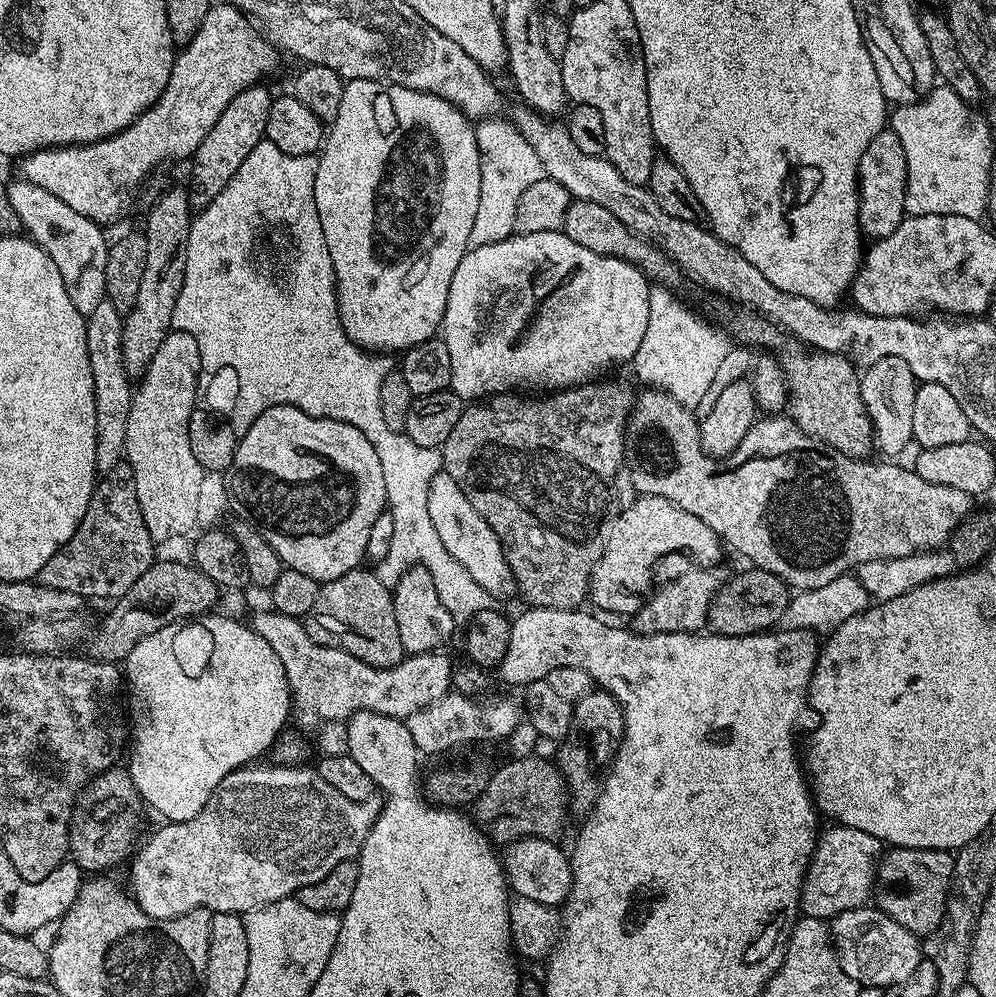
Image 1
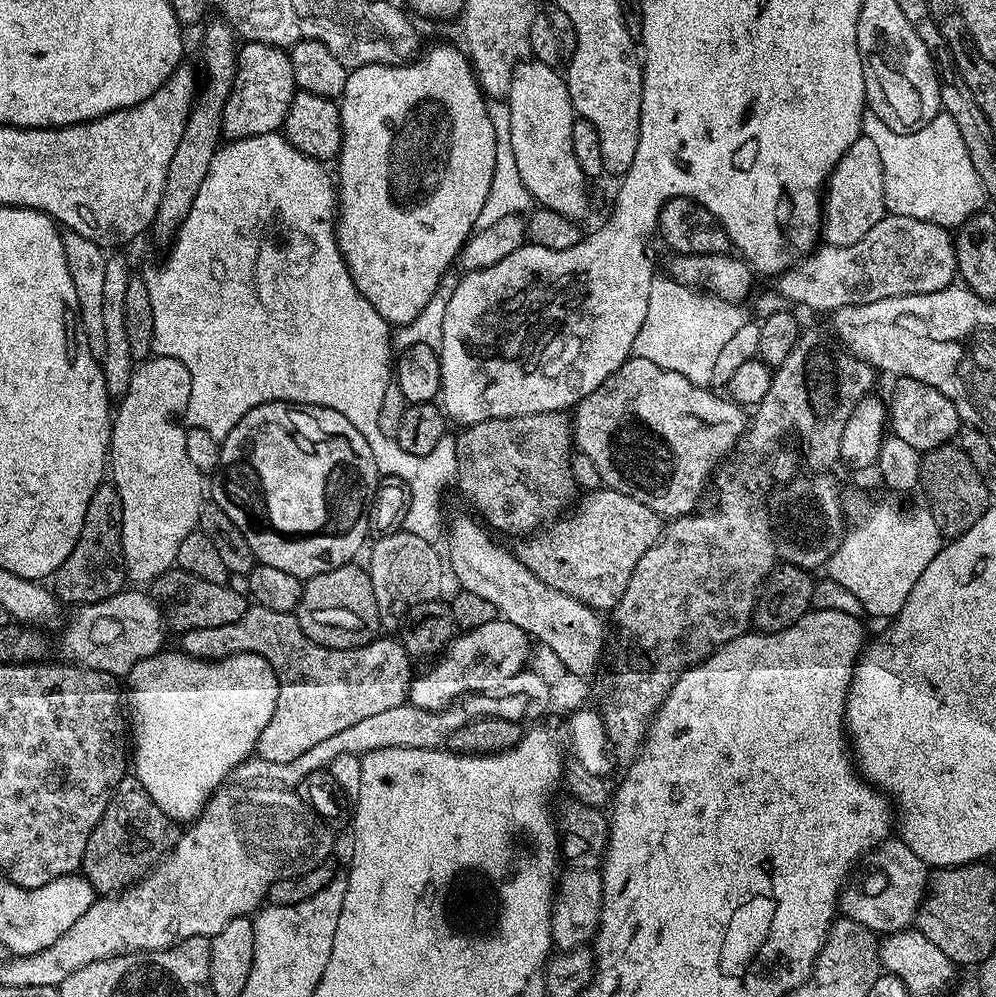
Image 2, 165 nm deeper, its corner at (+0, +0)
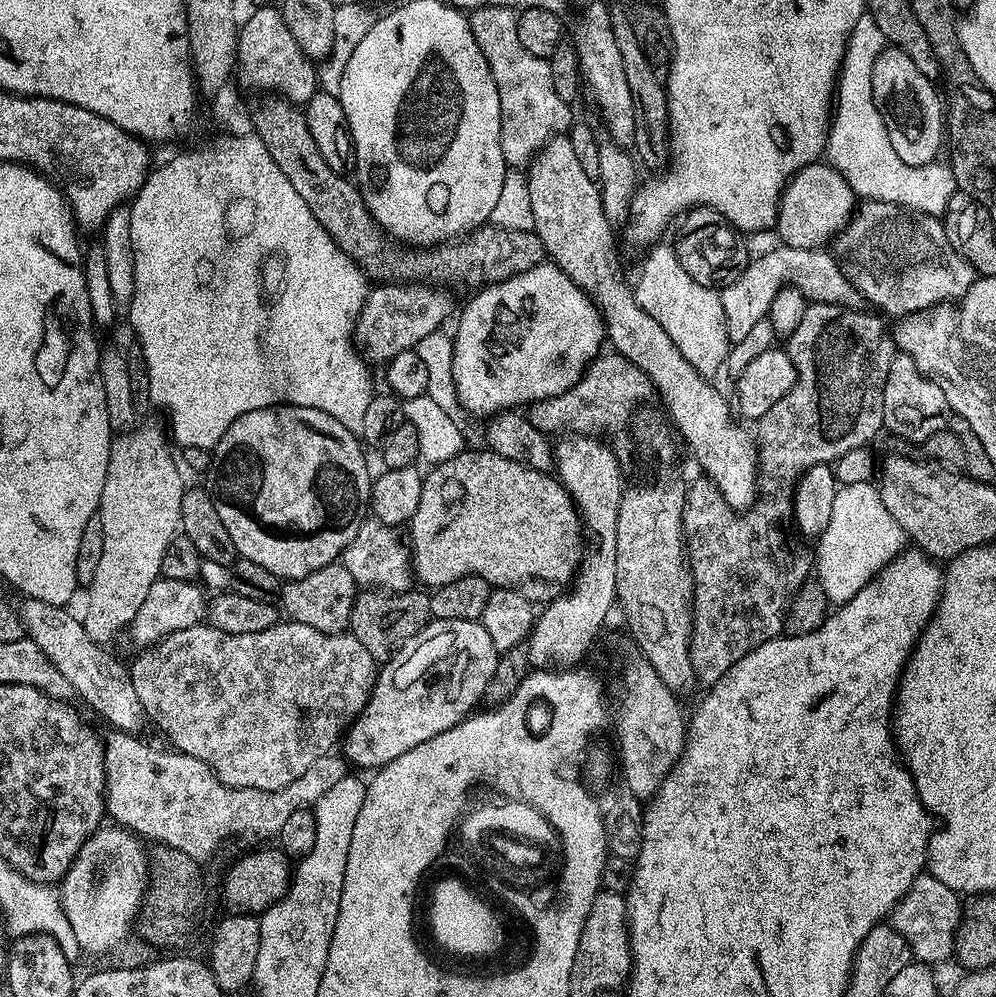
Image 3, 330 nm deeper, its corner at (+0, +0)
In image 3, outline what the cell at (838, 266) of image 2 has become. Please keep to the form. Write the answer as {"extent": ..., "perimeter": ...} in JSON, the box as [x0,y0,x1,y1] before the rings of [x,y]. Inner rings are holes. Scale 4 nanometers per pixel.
{"extent":[720,247,862,341],"perimeter":[[[775,247],[762,253],[757,260],[756,257],[749,259],[740,277],[723,285],[720,301],[729,341],[741,340],[752,329],[754,322],[765,319],[770,310],[770,302],[774,302],[774,298],[785,286],[797,288],[805,300],[817,304],[841,304],[847,308],[855,308],[861,303],[862,293],[852,284],[840,261],[831,251]]]}

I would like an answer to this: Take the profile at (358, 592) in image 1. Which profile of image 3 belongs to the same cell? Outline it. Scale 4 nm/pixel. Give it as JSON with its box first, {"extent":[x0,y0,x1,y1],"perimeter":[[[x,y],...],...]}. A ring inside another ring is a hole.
{"extent":[278,562,357,634],"perimeter":[[[337,562],[322,566],[322,570],[314,570],[297,580],[287,581],[280,589],[278,604],[289,621],[305,624],[319,632],[340,634],[349,627],[357,595],[356,579],[342,562]]]}

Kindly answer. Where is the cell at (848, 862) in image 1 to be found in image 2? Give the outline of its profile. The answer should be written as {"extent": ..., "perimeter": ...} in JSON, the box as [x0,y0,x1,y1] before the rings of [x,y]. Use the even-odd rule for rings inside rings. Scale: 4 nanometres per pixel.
{"extent":[839,838,930,934],"perimeter":[[[899,838],[885,840],[879,848],[875,849],[875,856],[876,861],[869,868],[859,869],[860,877],[858,877],[858,872],[855,878],[849,879],[845,884],[844,891],[840,894],[839,911],[847,919],[858,922],[877,934],[911,929],[916,918],[916,911],[920,909],[920,903],[924,900],[924,893],[928,891],[930,869],[922,862],[922,858],[918,858],[918,854],[914,854],[914,850],[910,850],[910,846],[906,846],[906,842]]]}

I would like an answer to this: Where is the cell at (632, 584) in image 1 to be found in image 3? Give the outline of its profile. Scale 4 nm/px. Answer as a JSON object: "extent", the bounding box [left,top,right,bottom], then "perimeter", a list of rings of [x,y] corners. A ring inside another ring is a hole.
{"extent":[410,450,582,602],"perimeter":[[[491,450],[462,451],[454,458],[435,465],[429,472],[432,473],[427,473],[424,476],[422,498],[418,498],[418,510],[410,522],[410,529],[412,528],[412,540],[410,536],[412,567],[415,579],[419,583],[421,580],[422,583],[429,584],[429,589],[435,590],[454,582],[458,578],[480,576],[493,589],[509,588],[518,594],[522,594],[522,598],[527,600],[532,596],[547,596],[551,602],[565,595],[566,589],[573,583],[578,572],[574,568],[576,564],[576,523],[581,520],[582,516],[573,503],[571,493],[564,489],[564,485],[555,475],[539,472],[532,469],[530,465],[523,464],[520,461],[512,461],[510,458],[502,457],[502,455]]]}

